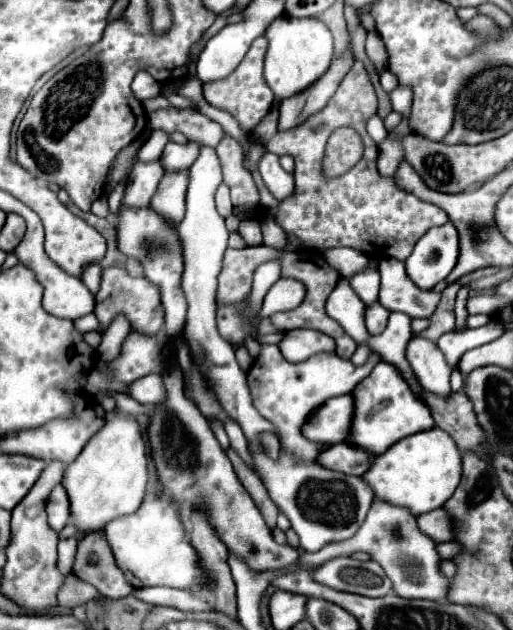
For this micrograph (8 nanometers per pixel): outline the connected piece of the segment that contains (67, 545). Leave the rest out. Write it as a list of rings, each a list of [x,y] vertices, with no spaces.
[[[75,537],[59,539],[59,571],[63,575],[69,575],[75,551],[77,551],[77,539]]]

